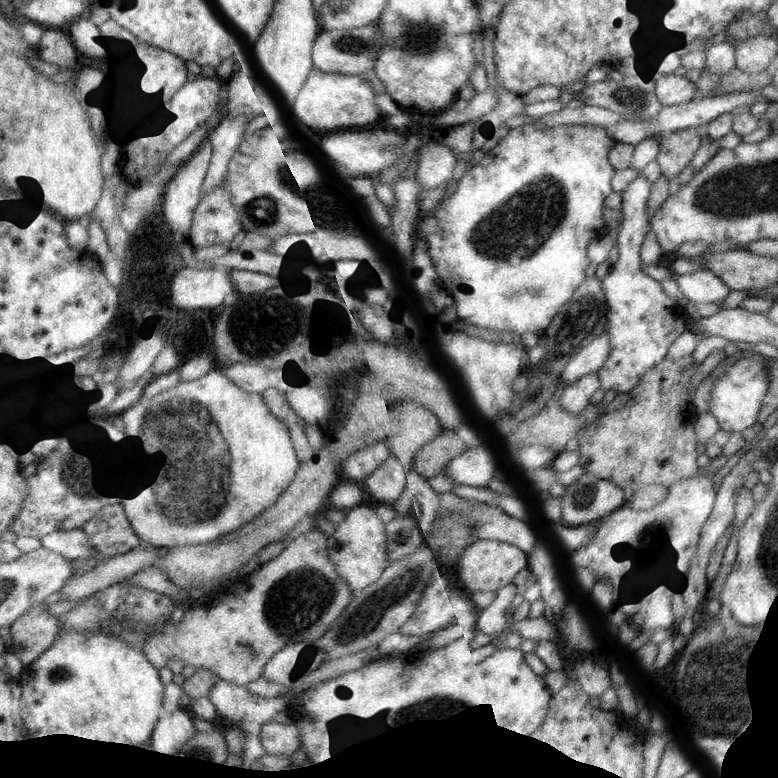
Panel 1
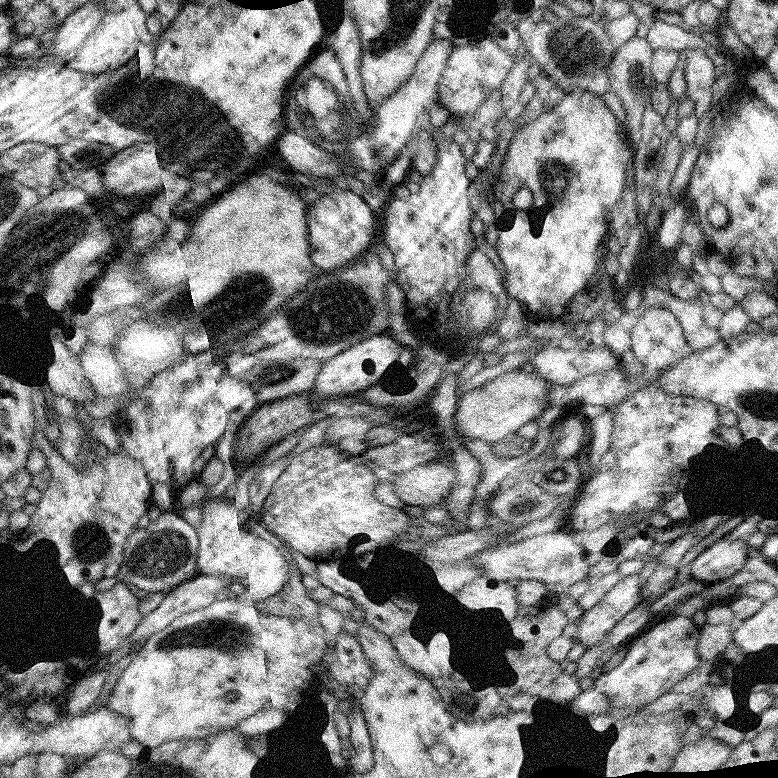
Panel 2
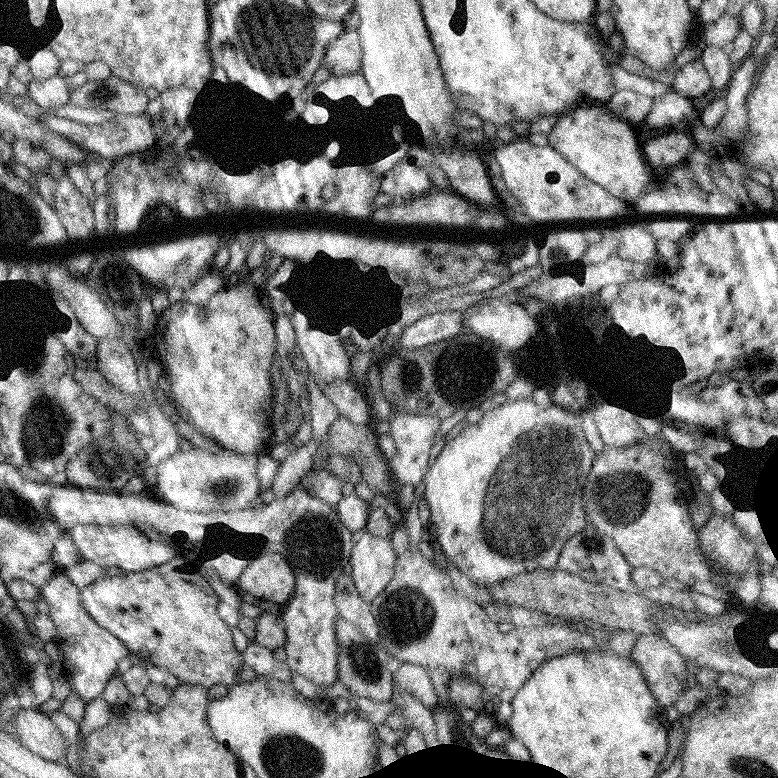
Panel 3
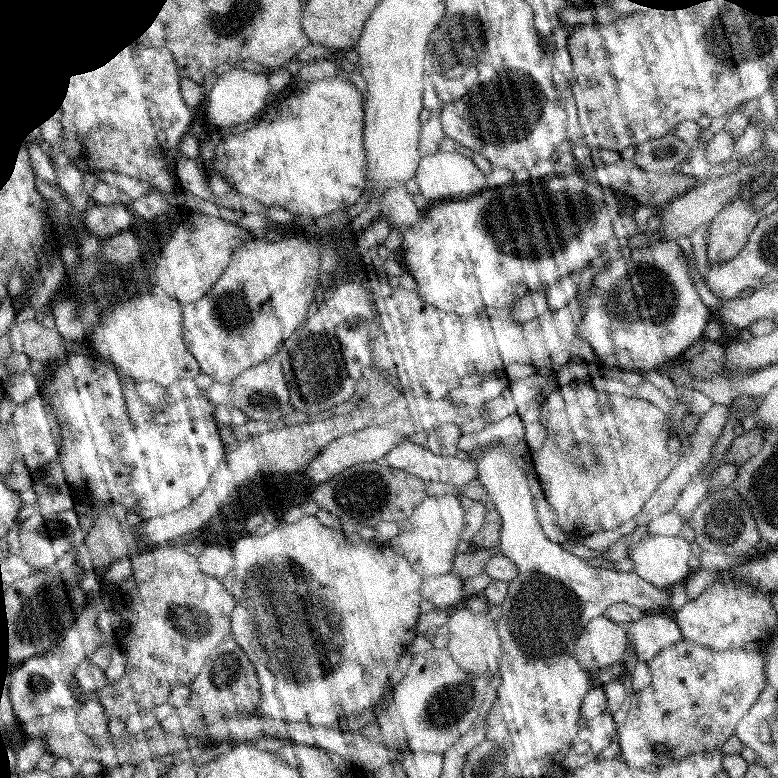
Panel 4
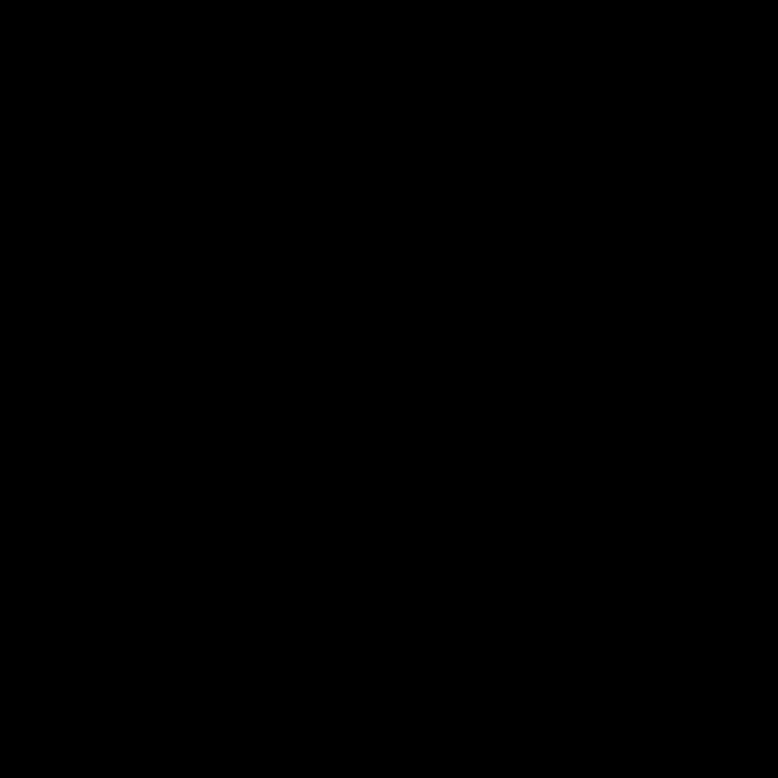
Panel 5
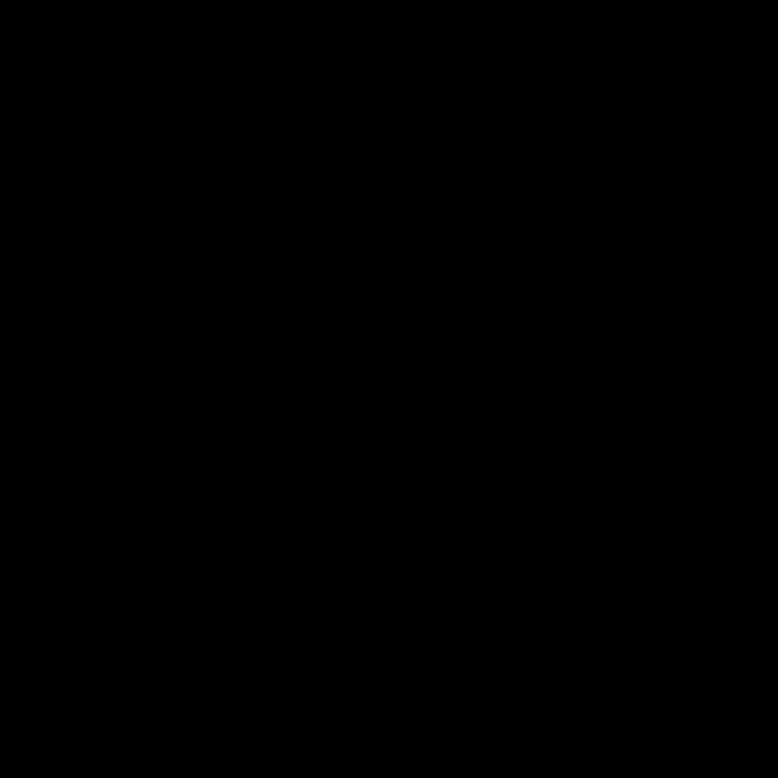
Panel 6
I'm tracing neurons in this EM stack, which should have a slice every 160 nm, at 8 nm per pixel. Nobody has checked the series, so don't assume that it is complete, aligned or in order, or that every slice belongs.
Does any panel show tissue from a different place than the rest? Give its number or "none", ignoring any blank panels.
none

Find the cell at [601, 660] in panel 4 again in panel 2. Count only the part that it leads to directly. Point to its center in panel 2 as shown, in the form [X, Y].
[487, 602]

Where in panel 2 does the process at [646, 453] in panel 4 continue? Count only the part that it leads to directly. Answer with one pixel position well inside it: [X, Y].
[497, 409]

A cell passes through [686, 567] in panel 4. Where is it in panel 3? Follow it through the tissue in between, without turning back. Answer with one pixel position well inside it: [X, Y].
[201, 482]

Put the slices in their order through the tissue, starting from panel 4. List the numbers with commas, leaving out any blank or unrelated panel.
4, 3, 1, 2

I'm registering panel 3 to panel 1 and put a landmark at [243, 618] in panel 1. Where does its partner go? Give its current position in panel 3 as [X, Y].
[451, 637]

